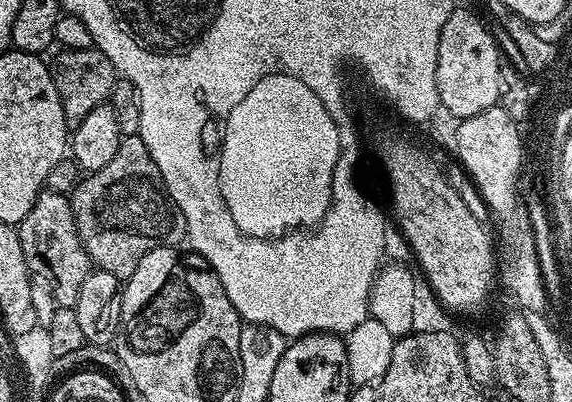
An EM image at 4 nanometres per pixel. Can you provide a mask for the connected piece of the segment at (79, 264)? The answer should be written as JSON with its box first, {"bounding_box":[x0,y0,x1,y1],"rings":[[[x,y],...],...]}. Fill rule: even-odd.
{"bounding_box":[28,188,92,307],"rings":[[[45,188],[38,193],[36,204],[32,208],[28,219],[28,227],[34,233],[34,242],[54,277],[52,293],[55,303],[58,306],[74,307],[80,296],[80,286],[92,272],[90,256],[82,238],[78,235],[78,229],[74,223],[74,209],[69,197],[64,194],[57,194]]]}

